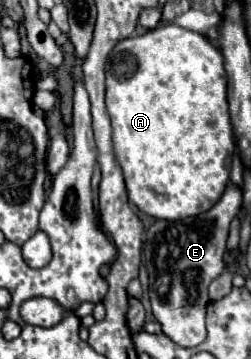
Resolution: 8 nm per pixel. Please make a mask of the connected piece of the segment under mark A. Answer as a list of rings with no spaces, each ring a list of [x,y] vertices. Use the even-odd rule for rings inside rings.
[[[167,23],[139,37],[129,37],[129,39],[119,41],[113,47],[109,61],[107,61],[107,113],[111,117],[113,149],[123,169],[129,201],[133,201],[143,213],[157,217],[157,219],[185,219],[185,217],[195,217],[195,215],[209,211],[221,199],[227,187],[227,181],[229,181],[231,159],[235,155],[235,143],[233,143],[233,129],[231,129],[229,111],[227,111],[227,73],[223,69],[223,55],[215,45],[211,45],[211,41],[205,35],[183,29],[173,23]]]

